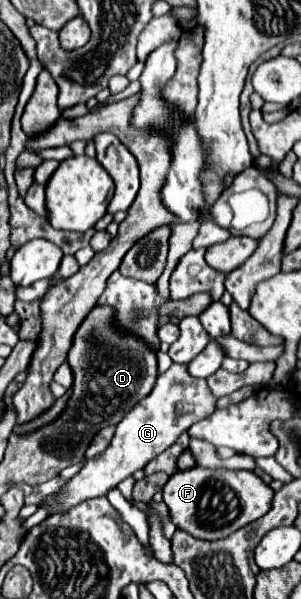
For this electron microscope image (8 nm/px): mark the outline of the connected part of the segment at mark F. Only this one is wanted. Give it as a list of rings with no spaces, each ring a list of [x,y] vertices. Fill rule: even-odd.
[[[192,467],[174,473],[164,485],[164,503],[170,509],[170,519],[178,529],[188,531],[196,539],[218,541],[238,529],[264,517],[272,507],[274,491],[252,471],[204,469]]]

